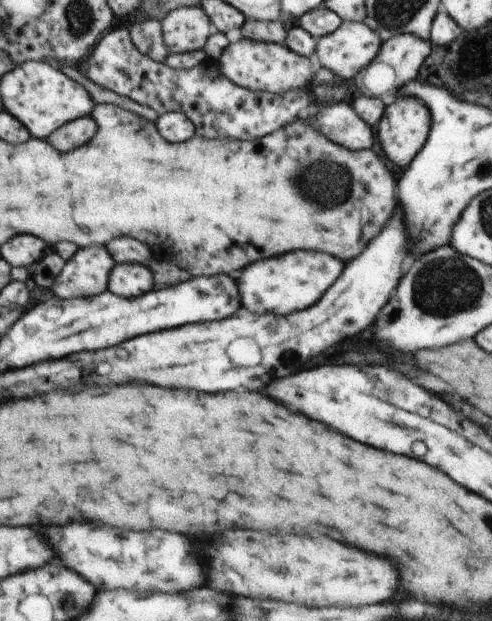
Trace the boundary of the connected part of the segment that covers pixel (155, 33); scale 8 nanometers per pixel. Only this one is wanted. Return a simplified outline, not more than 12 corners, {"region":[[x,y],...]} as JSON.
{"region":[[146,19],[130,27],[133,44],[153,60],[170,54],[163,25]]}

